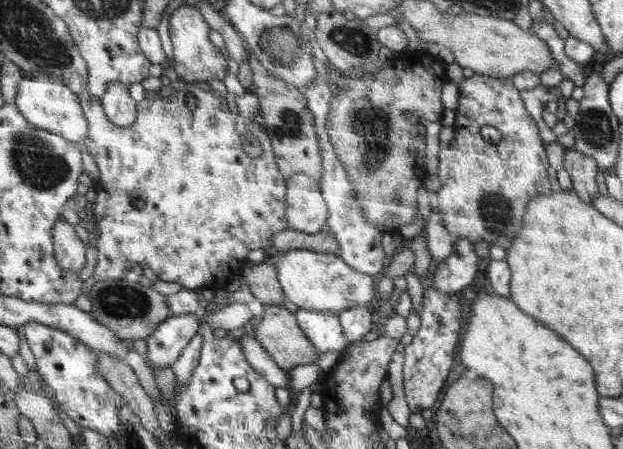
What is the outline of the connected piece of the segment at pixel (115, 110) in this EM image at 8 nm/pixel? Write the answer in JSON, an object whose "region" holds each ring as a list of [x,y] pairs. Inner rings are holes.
{"region":[[[111,83],[103,97],[99,98],[103,109],[116,125],[128,127],[135,122],[136,102],[130,96],[128,86],[123,83]]]}

